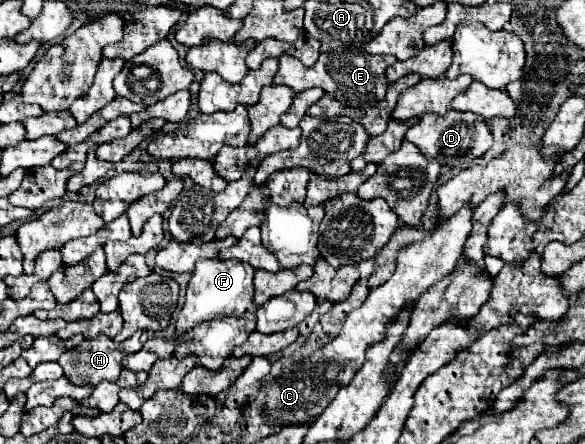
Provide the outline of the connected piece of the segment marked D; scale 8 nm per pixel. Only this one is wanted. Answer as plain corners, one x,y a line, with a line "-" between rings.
447,111
443,117
441,115
431,115
425,113
417,125
413,125
407,135
407,141
419,147
419,151
425,155
425,159
433,159
441,165
447,167
461,167
467,165
473,159
479,159
485,155
485,151
493,145
491,129
487,123
473,113
461,113
461,111

